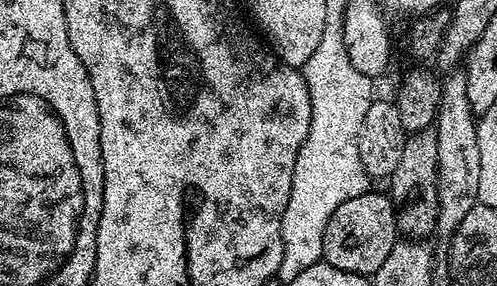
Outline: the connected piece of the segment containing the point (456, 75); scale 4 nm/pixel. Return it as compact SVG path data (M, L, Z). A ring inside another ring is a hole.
M453 71L444 78L441 87L441 106L437 112L435 128L439 139L439 159L437 160L437 190L439 191L439 219L436 236L442 239L452 237L453 232L463 223L467 211L477 204L479 195L479 139L477 138L478 114L474 113L471 103L467 101L467 79L464 72Z

